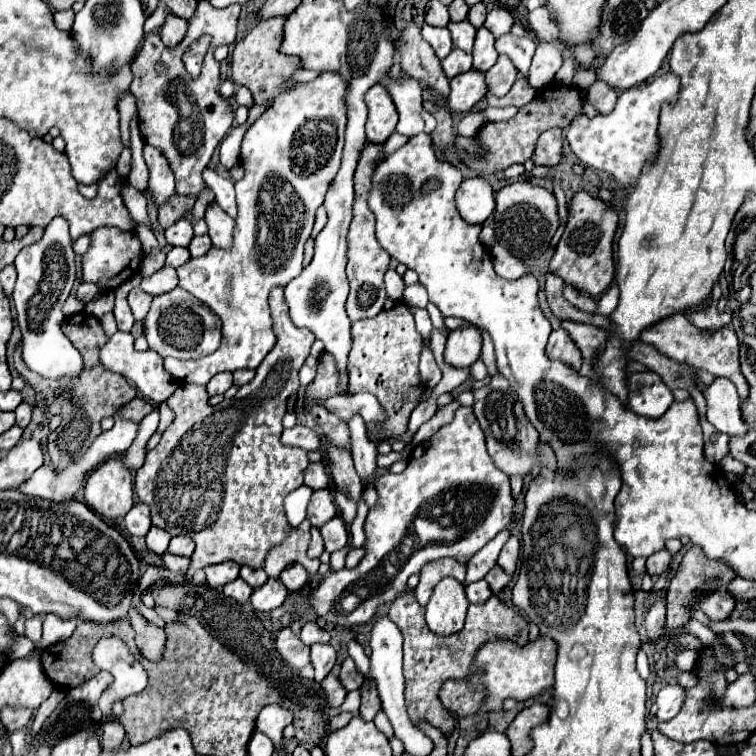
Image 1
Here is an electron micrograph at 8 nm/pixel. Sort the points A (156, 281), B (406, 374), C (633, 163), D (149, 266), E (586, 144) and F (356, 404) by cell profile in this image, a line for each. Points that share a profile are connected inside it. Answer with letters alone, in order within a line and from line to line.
A
B
C E
D
F

